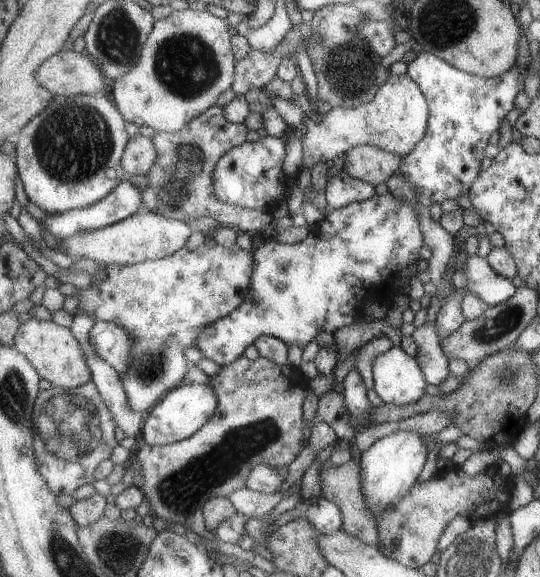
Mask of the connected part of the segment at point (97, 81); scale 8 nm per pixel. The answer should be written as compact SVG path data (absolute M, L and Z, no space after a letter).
M63 49L52 54L42 62L42 66L39 65L36 77L39 84L44 89L50 90L55 96L99 95L109 93L110 91L109 81L104 78L95 61L83 54L83 52L77 53L72 50Z

